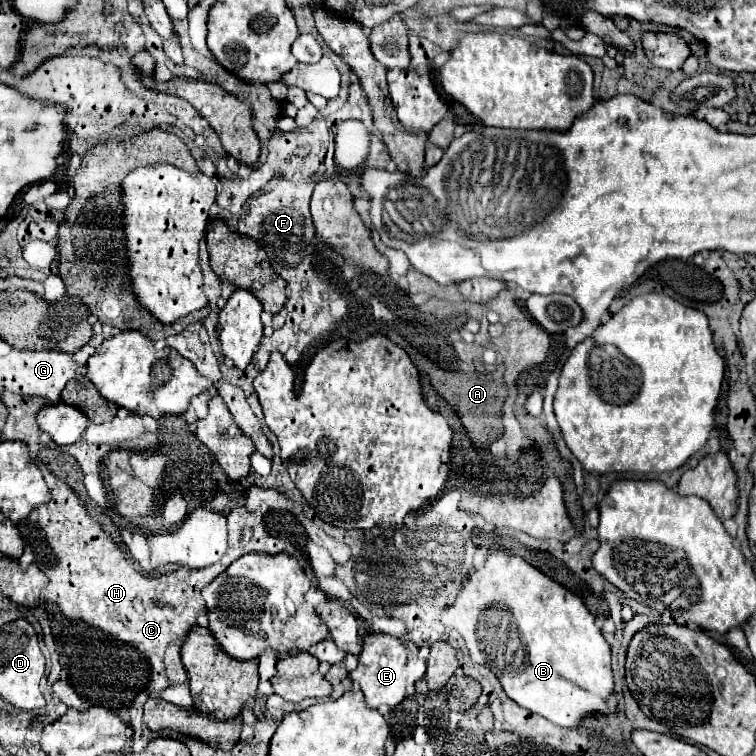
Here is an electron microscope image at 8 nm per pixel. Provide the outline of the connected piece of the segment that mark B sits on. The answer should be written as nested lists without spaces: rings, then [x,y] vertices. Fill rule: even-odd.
[[[500,550],[488,552],[484,564],[470,572],[468,582],[464,582],[464,590],[460,590],[460,598],[448,606],[448,626],[460,632],[470,656],[476,658],[476,662],[488,666],[498,676],[508,698],[512,698],[522,708],[538,712],[550,722],[566,728],[580,726],[580,720],[592,712],[608,712],[606,698],[612,694],[614,686],[610,646],[602,630],[596,626],[594,614],[584,606],[580,596],[548,578],[538,568],[530,566],[524,558]],[[488,606],[492,606],[492,610],[508,610],[512,616],[498,616],[498,632],[486,632],[484,646],[484,638],[480,638],[484,622],[480,622],[480,614],[484,614]]]

